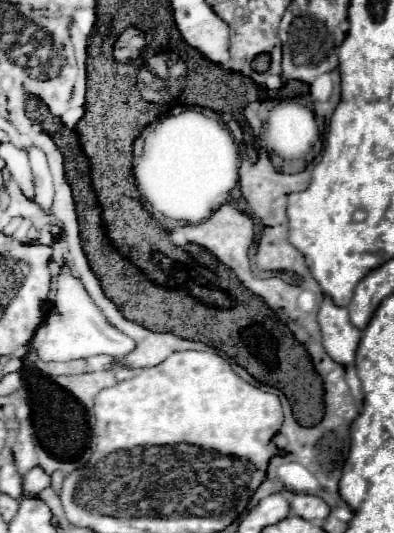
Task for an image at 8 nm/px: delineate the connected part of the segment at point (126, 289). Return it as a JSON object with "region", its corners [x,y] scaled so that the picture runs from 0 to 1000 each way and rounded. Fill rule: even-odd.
{"region":[[[76,180],[66,188],[66,210],[76,225],[102,233],[107,244],[137,259],[142,274],[162,289],[162,323],[168,323],[168,338],[178,341],[183,368],[193,379],[208,465],[218,473],[234,510],[259,533],[264,552],[299,574],[310,593],[335,604],[350,604],[355,612],[371,612],[376,619],[437,623],[457,634],[503,638],[503,642],[543,649],[548,657],[563,657],[574,668],[584,668],[604,687],[614,687],[655,717],[695,724],[711,735],[721,735],[721,743],[731,747],[741,762],[746,784],[756,788],[761,799],[772,803],[802,799],[822,777],[822,750],[817,750],[822,724],[817,724],[812,705],[797,698],[797,687],[792,687],[792,675],[777,653],[746,638],[731,612],[711,604],[706,593],[655,555],[645,555],[645,578],[599,574],[599,582],[584,578],[584,582],[548,585],[543,574],[523,574],[492,563],[487,555],[467,552],[462,544],[426,544],[426,540],[396,537],[376,522],[365,525],[365,514],[330,488],[320,488],[279,458],[279,450],[264,439],[254,390],[249,390],[244,364],[239,364],[234,338],[228,338],[228,308],[203,278],[198,251],[188,244],[173,244],[147,221],[137,221],[127,206],[91,180]]]}

